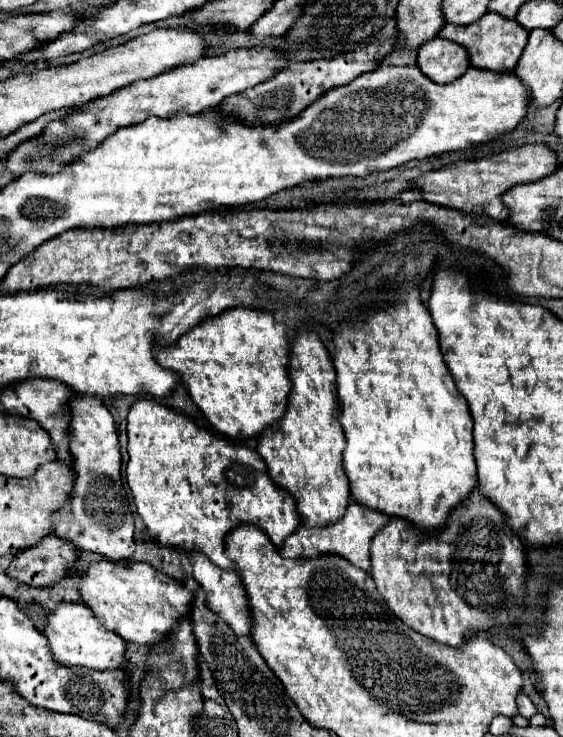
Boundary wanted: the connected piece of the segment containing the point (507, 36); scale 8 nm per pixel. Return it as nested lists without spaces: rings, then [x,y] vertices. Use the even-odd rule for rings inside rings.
[[[488,11],[486,15],[482,15],[478,21],[470,23],[470,25],[446,23],[440,29],[438,37],[460,43],[462,47],[468,49],[470,63],[474,67],[492,69],[492,71],[512,71],[528,43],[528,31],[516,19],[504,19],[504,17],[500,17],[500,13],[492,13],[492,11]]]

